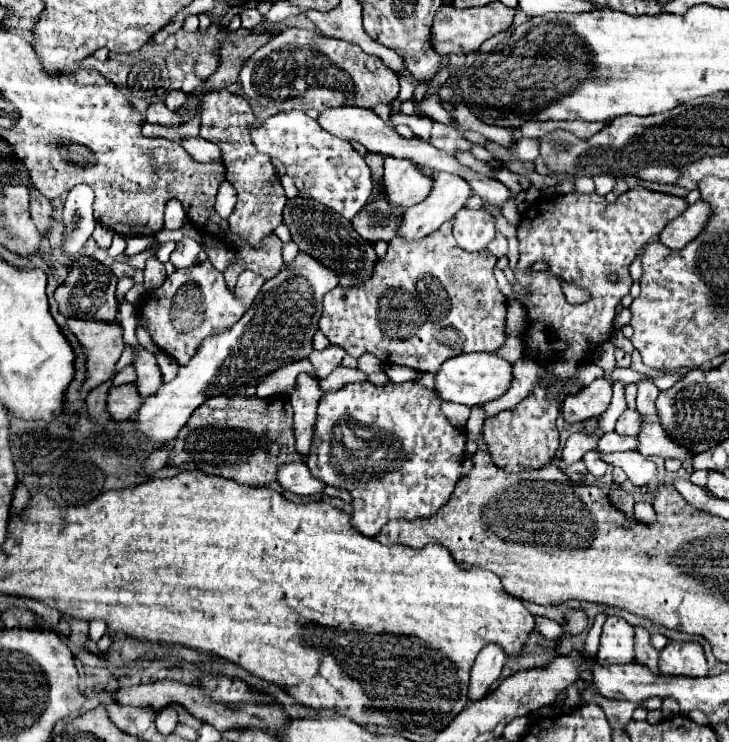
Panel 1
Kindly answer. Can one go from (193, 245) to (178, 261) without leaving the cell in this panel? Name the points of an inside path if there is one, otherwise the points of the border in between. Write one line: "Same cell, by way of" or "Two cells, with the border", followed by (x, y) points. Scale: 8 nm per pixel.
Same cell, by way of (183, 260)

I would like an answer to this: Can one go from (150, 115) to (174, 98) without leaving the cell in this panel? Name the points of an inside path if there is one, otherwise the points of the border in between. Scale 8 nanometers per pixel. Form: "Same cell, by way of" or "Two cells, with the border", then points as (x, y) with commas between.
Two cells, with the border (163, 103), (167, 106), (167, 109), (176, 112)

